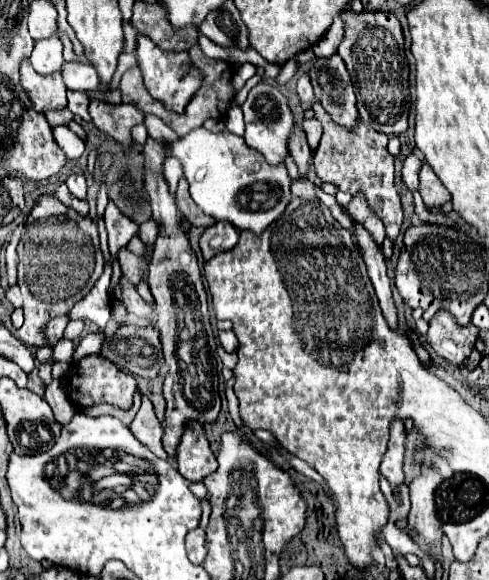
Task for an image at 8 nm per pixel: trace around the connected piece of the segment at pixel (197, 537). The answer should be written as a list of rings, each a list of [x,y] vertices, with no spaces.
[[[194,529],[190,531],[190,535],[186,535],[186,551],[188,551],[188,559],[192,563],[202,563],[206,557],[206,531],[204,529]]]

